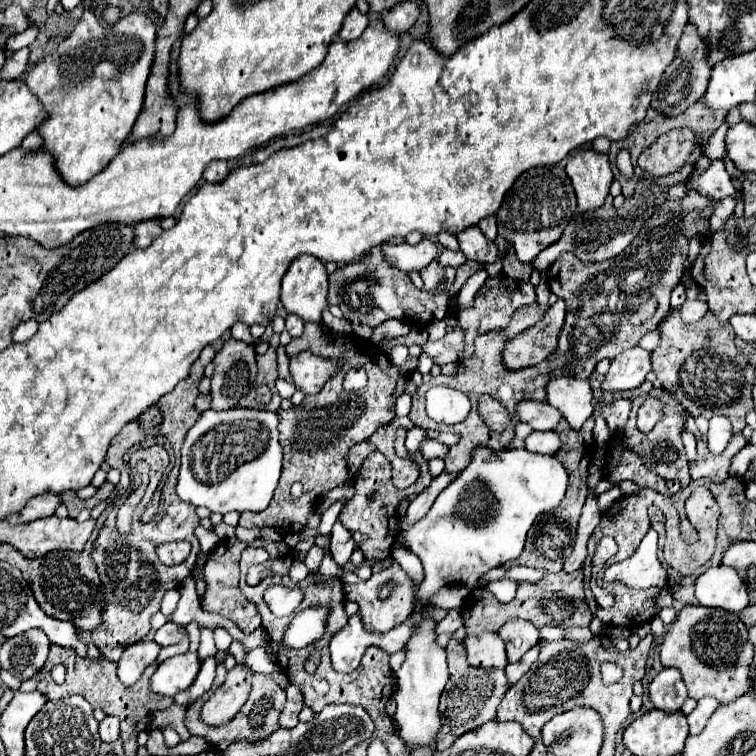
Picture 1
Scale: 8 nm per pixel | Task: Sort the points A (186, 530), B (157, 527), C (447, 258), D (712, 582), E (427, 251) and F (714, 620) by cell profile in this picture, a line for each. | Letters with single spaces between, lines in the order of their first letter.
A B
C
D
E
F

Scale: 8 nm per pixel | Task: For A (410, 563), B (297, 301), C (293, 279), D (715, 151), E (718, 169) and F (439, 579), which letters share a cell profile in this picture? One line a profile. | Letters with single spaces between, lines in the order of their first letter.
A
B C
D
E
F

